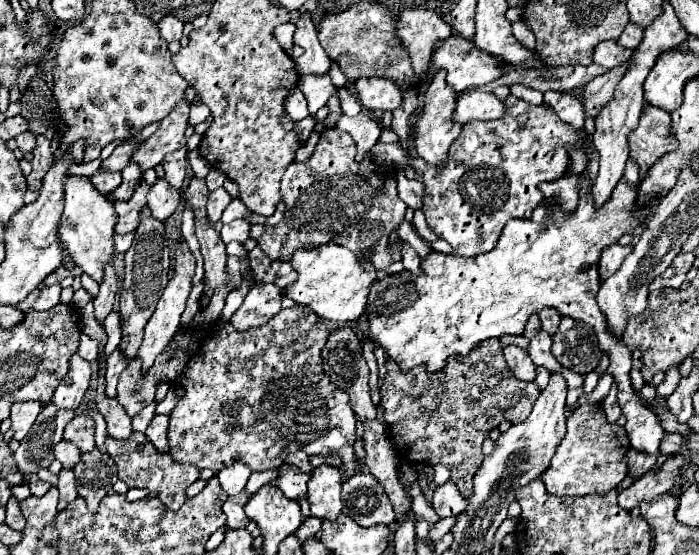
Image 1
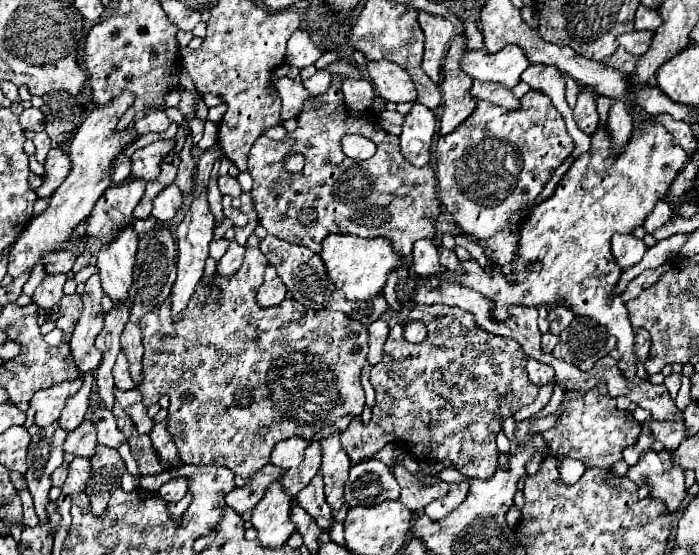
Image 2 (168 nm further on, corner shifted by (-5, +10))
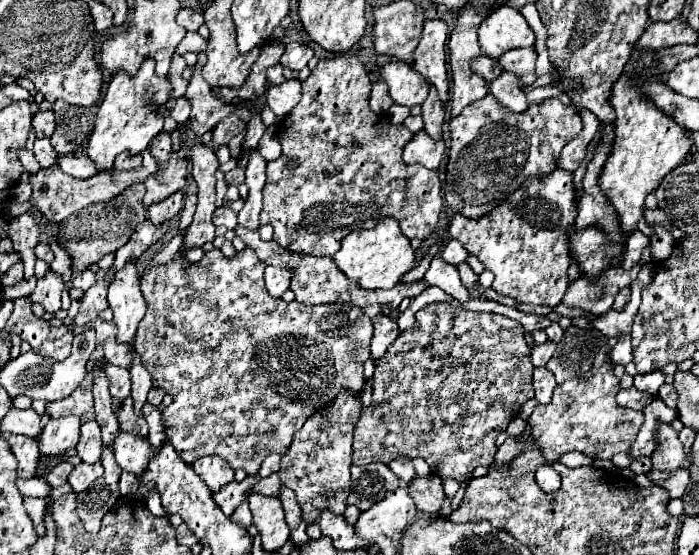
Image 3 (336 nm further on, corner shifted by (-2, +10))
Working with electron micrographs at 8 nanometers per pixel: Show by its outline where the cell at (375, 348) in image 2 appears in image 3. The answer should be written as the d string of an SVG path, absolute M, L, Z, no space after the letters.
M377 314L373 318L373 326L375 326L375 334L371 342L371 354L377 360L395 342L395 338L399 336L399 328L397 328L395 316L383 316L383 314Z

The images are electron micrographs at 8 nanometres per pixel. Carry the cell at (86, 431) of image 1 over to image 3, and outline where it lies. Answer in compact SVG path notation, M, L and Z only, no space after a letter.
M119 432L119 436L115 438L115 444L113 444L113 452L115 452L117 464L123 470L139 476L149 468L149 460L155 456L157 450L153 446L149 446L145 436Z

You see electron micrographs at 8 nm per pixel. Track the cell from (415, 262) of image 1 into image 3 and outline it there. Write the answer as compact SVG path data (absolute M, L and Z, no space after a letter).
M441 256L433 258L433 262L431 262L429 270L425 272L423 280L427 280L427 284L431 284L431 286L439 286L443 292L447 292L449 296L453 296L461 304L465 304L465 302L471 300L469 290L463 286L463 282L459 278L457 266L447 264Z

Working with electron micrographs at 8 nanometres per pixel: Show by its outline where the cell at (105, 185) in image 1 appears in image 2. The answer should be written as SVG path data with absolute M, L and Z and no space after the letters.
M120 154L114 160L114 166L110 168L110 178L112 178L114 184L118 184L118 182L124 182L128 176L130 176L130 158Z

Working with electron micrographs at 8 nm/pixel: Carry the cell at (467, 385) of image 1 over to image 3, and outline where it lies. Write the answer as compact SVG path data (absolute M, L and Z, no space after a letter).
M437 302L437 304L427 304L425 308L421 308L415 314L415 328L413 330L405 330L397 336L397 340L387 348L387 354L383 354L383 358L379 358L377 366L375 366L375 374L373 374L373 400L371 406L363 408L361 420L355 426L355 438L353 438L353 464L369 464L369 462L383 462L389 464L391 460L395 460L397 456L407 456L407 458L415 458L421 456L423 460L427 460L429 468L433 474L441 476L441 478L453 478L457 482L467 482L473 476L473 470L477 466L489 466L497 454L497 444L495 438L499 432L503 432L507 428L507 424L517 416L519 408L533 398L533 366L531 366L531 348L527 346L527 340L523 338L525 330L519 322L509 320L505 316L499 314L481 314L481 312L469 312L463 308L455 308L449 302Z

